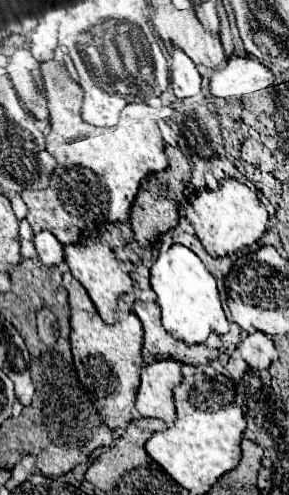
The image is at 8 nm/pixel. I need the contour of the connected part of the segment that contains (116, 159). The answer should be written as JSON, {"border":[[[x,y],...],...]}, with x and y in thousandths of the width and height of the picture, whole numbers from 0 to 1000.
{"border":[[[443,210],[394,259],[318,255],[318,267],[277,275],[277,283],[159,291],[159,303],[201,323],[201,339],[173,356],[173,376],[152,384],[83,384],[69,392],[97,416],[90,444],[118,469],[166,465],[228,497],[263,493],[284,465],[332,448],[443,448],[484,364],[526,347],[519,331],[561,327],[561,339],[581,331],[547,251],[512,234],[512,214],[478,210],[484,214]]]}

